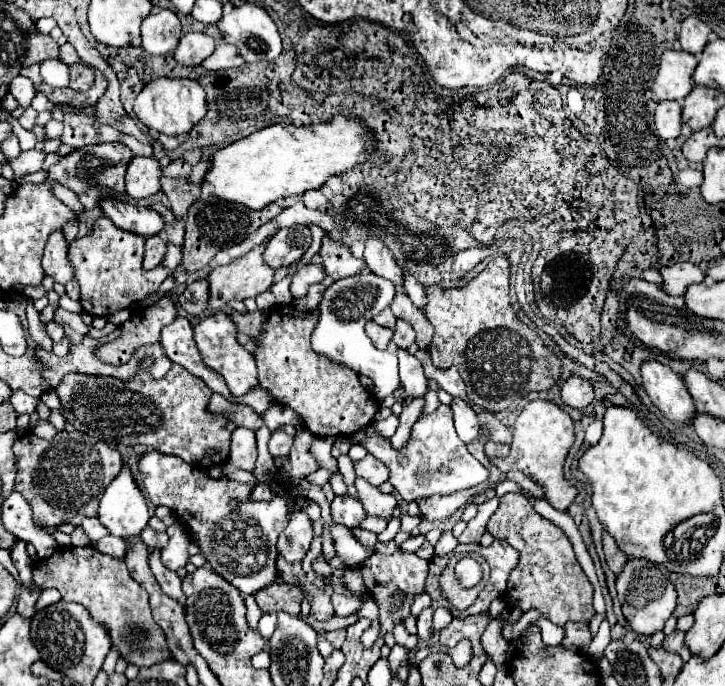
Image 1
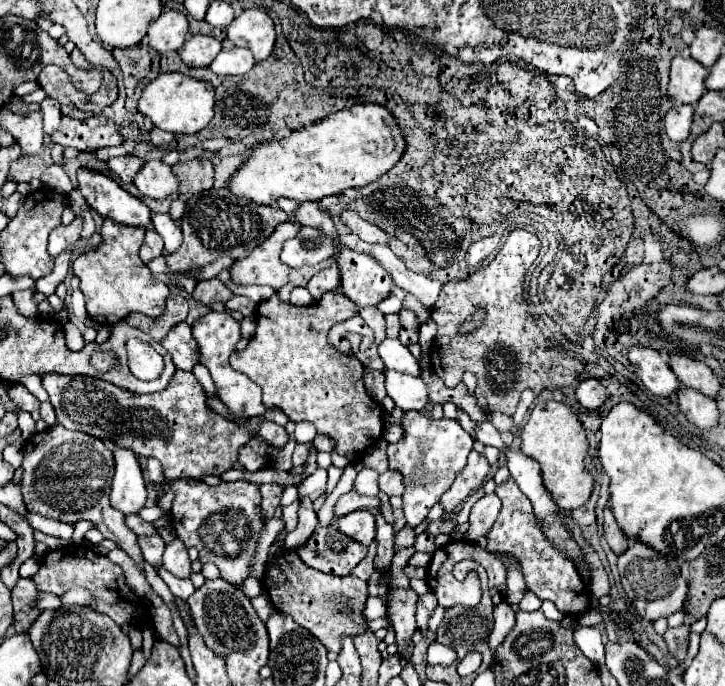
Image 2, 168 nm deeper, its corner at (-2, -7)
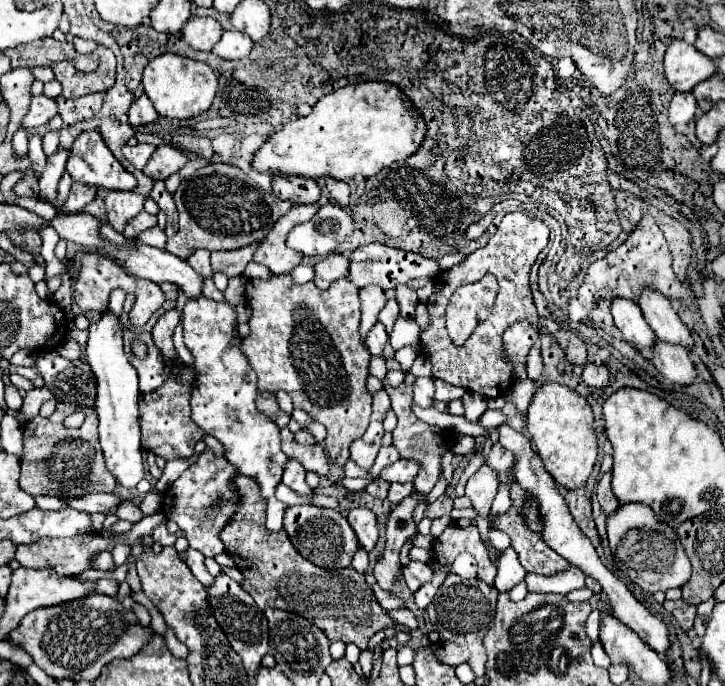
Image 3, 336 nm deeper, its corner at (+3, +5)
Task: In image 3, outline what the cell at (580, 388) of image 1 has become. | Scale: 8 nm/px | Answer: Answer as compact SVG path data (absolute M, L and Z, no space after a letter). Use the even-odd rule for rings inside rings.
M585 364L583 366L583 382L589 388L605 388L609 382L609 370L601 364Z

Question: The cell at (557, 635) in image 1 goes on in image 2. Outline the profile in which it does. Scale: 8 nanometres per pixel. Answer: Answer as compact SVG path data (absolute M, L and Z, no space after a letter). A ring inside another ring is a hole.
M578 626L574 632L574 642L582 650L584 656L596 666L604 664L604 644L602 644L602 634L598 628L582 628Z

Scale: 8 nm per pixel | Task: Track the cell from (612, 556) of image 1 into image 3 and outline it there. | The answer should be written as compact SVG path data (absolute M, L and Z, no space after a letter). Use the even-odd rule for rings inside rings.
M611 472L603 474L603 478L599 480L595 492L597 492L597 500L599 500L601 508L603 508L603 512L607 516L611 516L619 508L619 500L615 500L615 496L611 492Z

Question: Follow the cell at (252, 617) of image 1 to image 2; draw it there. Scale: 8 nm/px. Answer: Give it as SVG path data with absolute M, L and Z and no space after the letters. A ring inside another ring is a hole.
M248 578L248 580L244 580L244 584L240 584L240 590L248 598L254 598L254 596L258 596L262 592L262 586L260 586L260 582L256 578Z

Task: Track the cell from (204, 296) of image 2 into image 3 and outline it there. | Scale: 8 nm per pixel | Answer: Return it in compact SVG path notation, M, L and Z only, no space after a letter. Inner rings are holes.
M251 244L247 248L239 248L239 250L231 250L231 252L211 252L213 272L225 272L227 278L241 276L245 266L251 260L255 248L257 248L257 244Z

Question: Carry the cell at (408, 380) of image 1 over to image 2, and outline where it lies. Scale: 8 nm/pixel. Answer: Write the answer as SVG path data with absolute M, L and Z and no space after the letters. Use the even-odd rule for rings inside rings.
M386 338L378 346L378 352L380 352L380 358L382 358L386 370L396 370L396 372L402 372L402 374L420 376L418 360L410 354L410 350L406 346L400 344L400 340Z

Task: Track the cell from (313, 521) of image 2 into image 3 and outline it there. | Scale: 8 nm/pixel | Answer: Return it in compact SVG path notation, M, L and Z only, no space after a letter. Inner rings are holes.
M291 458L291 460L287 462L287 466L285 466L283 484L289 486L291 490L295 490L295 492L301 494L301 496L307 496L307 494L313 492L313 490L307 486L307 482L305 482L305 468L303 468L297 460L293 460L293 458Z

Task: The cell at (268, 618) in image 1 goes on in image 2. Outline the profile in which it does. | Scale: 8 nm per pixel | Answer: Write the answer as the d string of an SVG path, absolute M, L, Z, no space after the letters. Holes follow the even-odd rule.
M260 592L256 598L250 598L250 602L252 602L254 610L258 612L258 616L260 616L262 620L266 620L266 618L270 616L270 612L274 610L274 608L272 608L272 602L270 602L270 598L268 598L268 594L264 594L264 592Z

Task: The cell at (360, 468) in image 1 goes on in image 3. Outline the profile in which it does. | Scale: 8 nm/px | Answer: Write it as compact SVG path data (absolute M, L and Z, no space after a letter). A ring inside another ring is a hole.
M397 460L389 464L387 468L383 468L379 478L389 484L391 482L413 482L417 472L419 472L419 464L415 464L413 460Z

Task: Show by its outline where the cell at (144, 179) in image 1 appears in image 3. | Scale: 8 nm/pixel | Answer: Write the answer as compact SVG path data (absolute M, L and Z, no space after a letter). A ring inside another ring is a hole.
M157 146L155 154L143 168L143 174L147 174L151 180L165 180L171 174L179 172L187 164L187 156L173 148L173 146Z

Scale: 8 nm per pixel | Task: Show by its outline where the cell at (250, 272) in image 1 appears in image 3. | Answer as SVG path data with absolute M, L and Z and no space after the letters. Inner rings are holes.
M293 206L285 216L281 216L273 228L269 230L269 234L259 242L255 254L253 254L253 262L267 266L273 274L287 274L291 268L295 268L301 260L301 252L289 250L285 246L285 236L287 232L301 222L311 220L311 216L317 212L317 206Z

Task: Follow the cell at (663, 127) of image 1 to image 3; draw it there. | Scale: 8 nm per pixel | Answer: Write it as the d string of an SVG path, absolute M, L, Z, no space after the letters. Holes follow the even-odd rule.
M675 92L673 100L669 104L669 122L673 126L687 124L689 120L695 118L695 112L697 112L695 96L691 92Z

